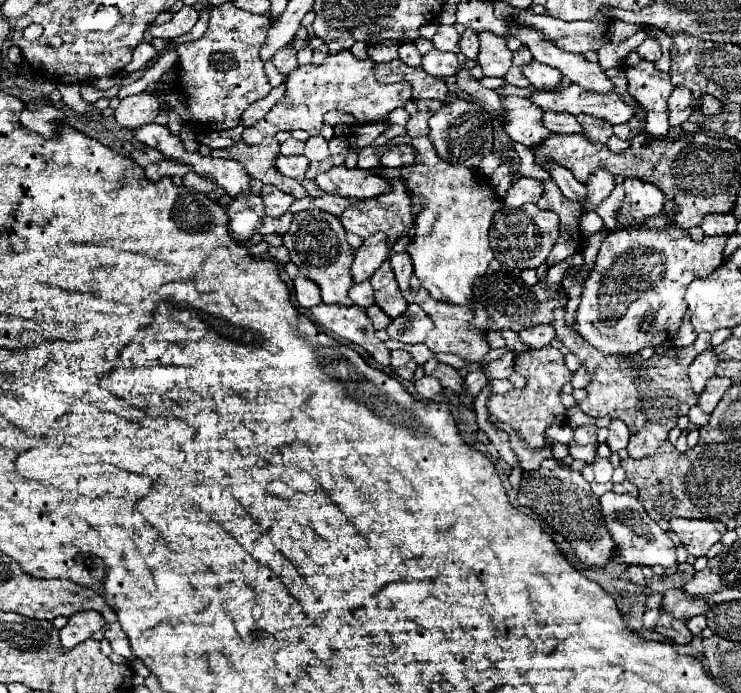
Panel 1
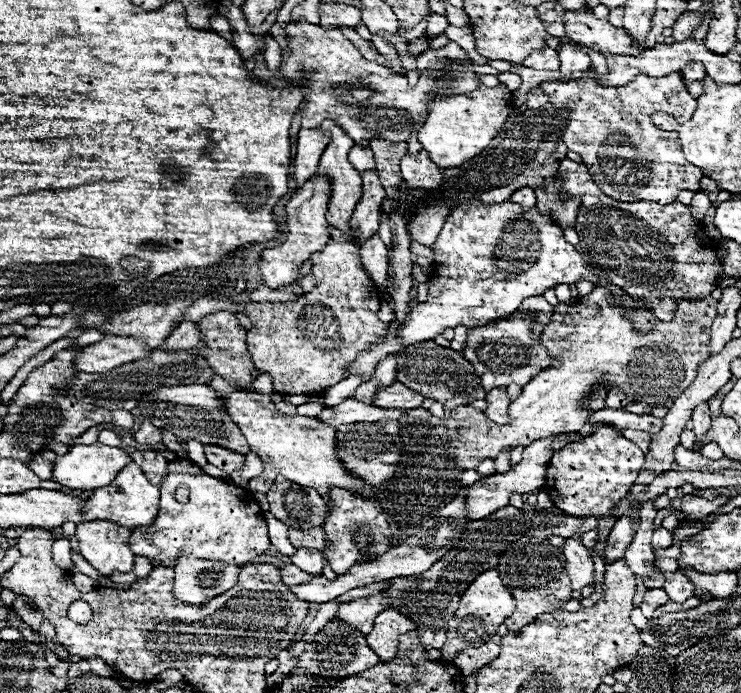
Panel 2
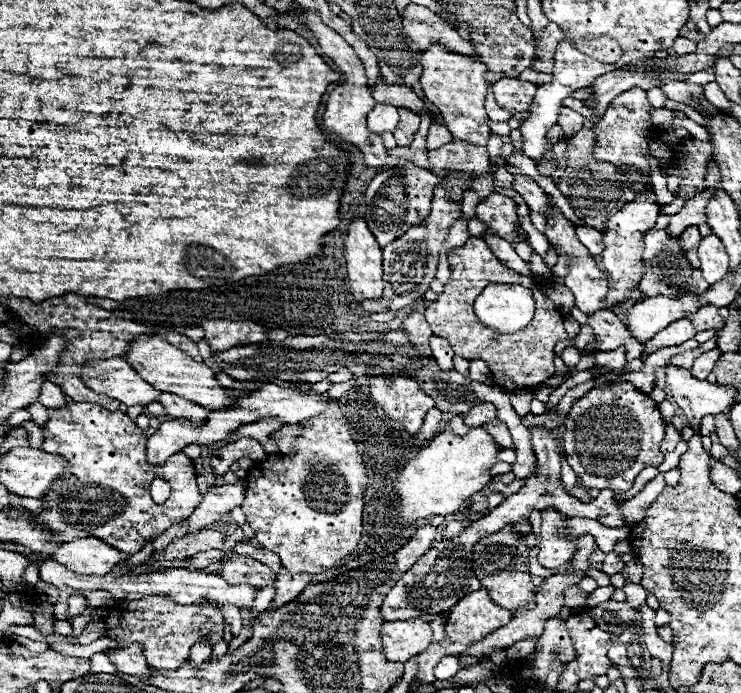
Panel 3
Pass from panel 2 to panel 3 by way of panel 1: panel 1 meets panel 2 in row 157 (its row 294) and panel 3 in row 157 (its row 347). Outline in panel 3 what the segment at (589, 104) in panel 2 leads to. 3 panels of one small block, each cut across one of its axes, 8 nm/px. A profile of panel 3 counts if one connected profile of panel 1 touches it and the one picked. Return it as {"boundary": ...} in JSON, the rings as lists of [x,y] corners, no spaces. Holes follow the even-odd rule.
{"boundary":[[[630,88],[630,90],[622,92],[620,96],[616,96],[616,100],[604,112],[602,120],[598,124],[594,124],[594,128],[592,128],[596,134],[592,156],[600,162],[610,162],[618,168],[628,166],[632,170],[642,172],[642,176],[650,178],[650,166],[648,166],[646,154],[652,156],[652,150],[648,148],[648,138],[658,136],[656,126],[650,122],[652,110],[654,108],[648,102],[646,90],[642,90],[642,88]]]}

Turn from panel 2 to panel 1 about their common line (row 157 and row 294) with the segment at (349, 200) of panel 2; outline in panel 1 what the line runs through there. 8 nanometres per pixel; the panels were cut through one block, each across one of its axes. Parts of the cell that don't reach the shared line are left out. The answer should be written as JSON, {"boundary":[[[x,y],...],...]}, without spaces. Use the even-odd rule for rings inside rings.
{"boundary":[[[318,208],[294,214],[294,222],[288,234],[284,234],[284,246],[290,250],[290,260],[300,268],[300,274],[312,278],[320,286],[324,304],[352,304],[348,298],[348,288],[352,286],[350,264],[354,260],[354,250],[346,242],[346,230],[334,214]]]}

